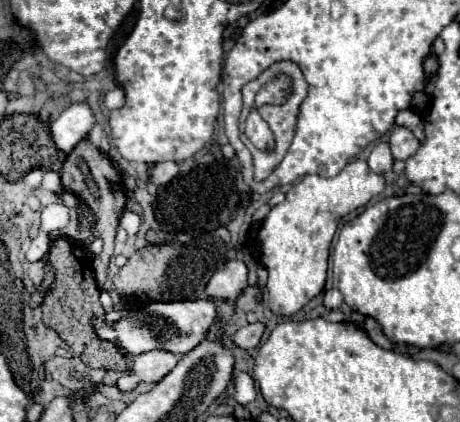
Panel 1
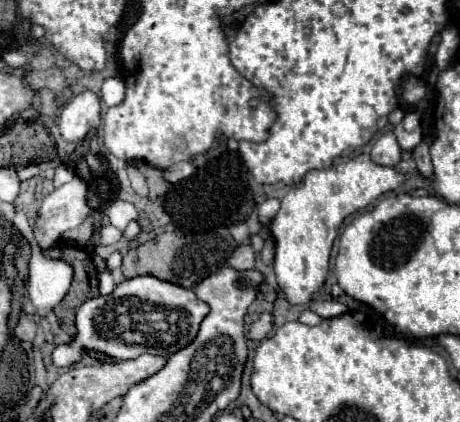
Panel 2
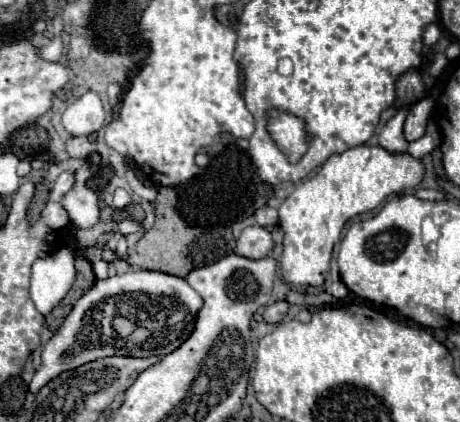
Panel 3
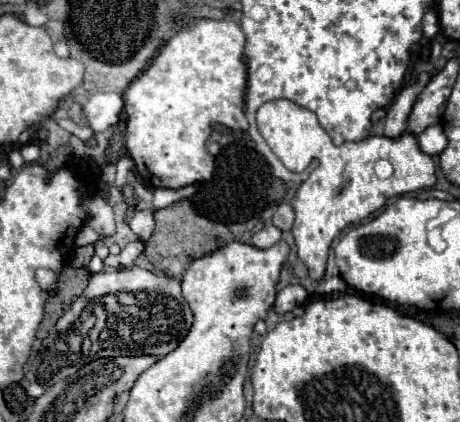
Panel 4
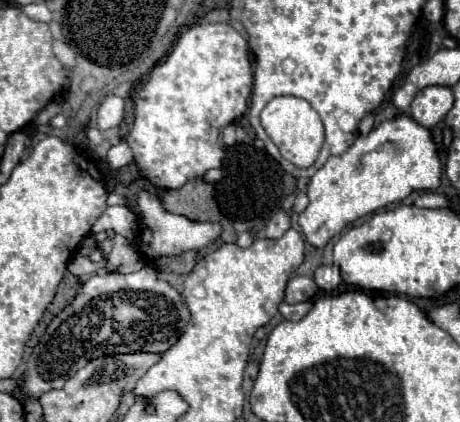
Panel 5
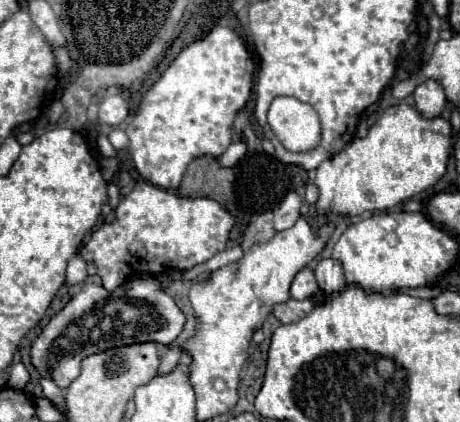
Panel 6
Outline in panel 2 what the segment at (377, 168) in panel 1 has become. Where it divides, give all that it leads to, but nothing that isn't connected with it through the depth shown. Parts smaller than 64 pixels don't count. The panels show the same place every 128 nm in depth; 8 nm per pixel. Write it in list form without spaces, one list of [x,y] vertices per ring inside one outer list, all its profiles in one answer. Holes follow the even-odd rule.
[[[386,132],[384,136],[380,136],[372,148],[372,160],[380,166],[396,166],[400,162],[402,150],[396,142],[396,136],[392,132]]]

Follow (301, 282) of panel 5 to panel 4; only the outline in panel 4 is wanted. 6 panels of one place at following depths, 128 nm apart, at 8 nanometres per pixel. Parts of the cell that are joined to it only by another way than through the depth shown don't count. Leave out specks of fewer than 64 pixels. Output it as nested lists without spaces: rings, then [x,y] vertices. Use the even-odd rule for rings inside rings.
[[[286,286],[284,290],[278,292],[272,310],[276,314],[286,314],[292,312],[296,306],[304,306],[306,300],[308,300],[308,292],[302,286]]]

